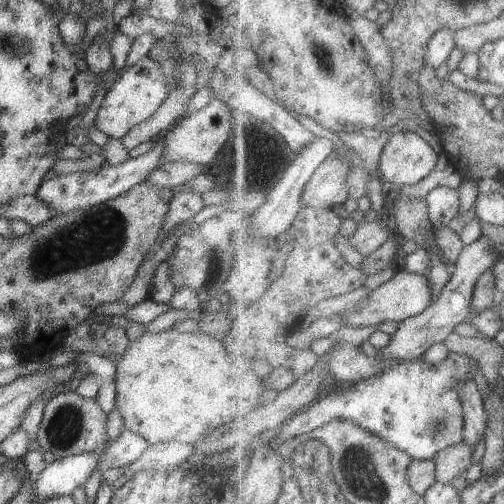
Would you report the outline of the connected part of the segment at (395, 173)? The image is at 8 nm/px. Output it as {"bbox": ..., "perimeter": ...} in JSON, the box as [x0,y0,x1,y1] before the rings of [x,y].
{"bbox":[381,131,443,188],"perimeter":[[[411,131],[391,136],[381,163],[385,183],[402,188],[418,184],[438,170],[443,170],[443,167],[434,143],[429,144],[420,134]]]}

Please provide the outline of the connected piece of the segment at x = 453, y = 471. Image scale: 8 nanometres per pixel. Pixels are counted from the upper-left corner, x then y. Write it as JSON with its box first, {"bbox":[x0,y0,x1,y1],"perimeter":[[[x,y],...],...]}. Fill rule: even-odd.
{"bbox":[435,441,475,484],"perimeter":[[[467,441],[450,446],[448,450],[440,452],[435,462],[438,468],[438,481],[444,484],[452,484],[459,476],[464,476],[466,471],[475,464],[474,450]]]}

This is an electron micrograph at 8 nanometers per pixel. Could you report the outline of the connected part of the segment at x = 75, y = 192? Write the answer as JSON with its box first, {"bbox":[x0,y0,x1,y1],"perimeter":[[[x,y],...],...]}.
{"bbox":[36,139,164,213],"perimeter":[[[157,139],[154,146],[146,154],[131,158],[120,166],[109,166],[105,164],[100,170],[93,172],[74,172],[68,175],[58,175],[52,180],[44,181],[40,188],[36,190],[36,198],[44,200],[44,204],[48,204],[54,212],[66,213],[82,209],[90,209],[97,205],[102,205],[110,199],[117,198],[120,194],[124,194],[126,190],[130,190],[132,186],[141,184],[146,181],[148,174],[160,166],[163,162],[164,144]]]}

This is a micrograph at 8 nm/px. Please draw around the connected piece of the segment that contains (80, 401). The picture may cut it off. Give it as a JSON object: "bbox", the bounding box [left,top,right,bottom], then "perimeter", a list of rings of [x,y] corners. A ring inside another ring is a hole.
{"bbox":[36,391,106,459],"perimeter":[[[75,391],[60,392],[48,399],[44,406],[42,423],[36,434],[43,453],[50,452],[56,459],[94,452],[106,442],[106,413],[97,400],[83,398]]]}

